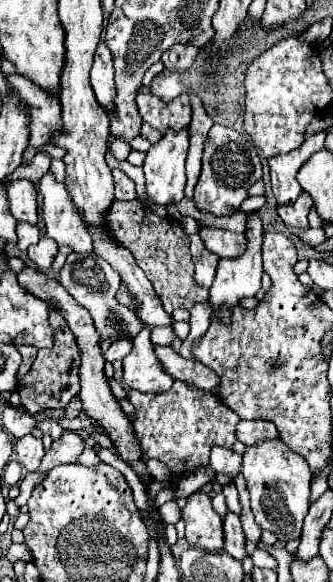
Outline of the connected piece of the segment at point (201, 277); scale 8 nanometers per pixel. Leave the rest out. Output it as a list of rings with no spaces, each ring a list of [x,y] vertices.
[[[197,233],[191,235],[191,255],[193,255],[193,265],[195,265],[195,281],[197,281],[197,285],[211,287],[215,271],[217,271],[219,257],[205,249],[205,245],[203,245],[203,241],[201,241],[201,237]]]

